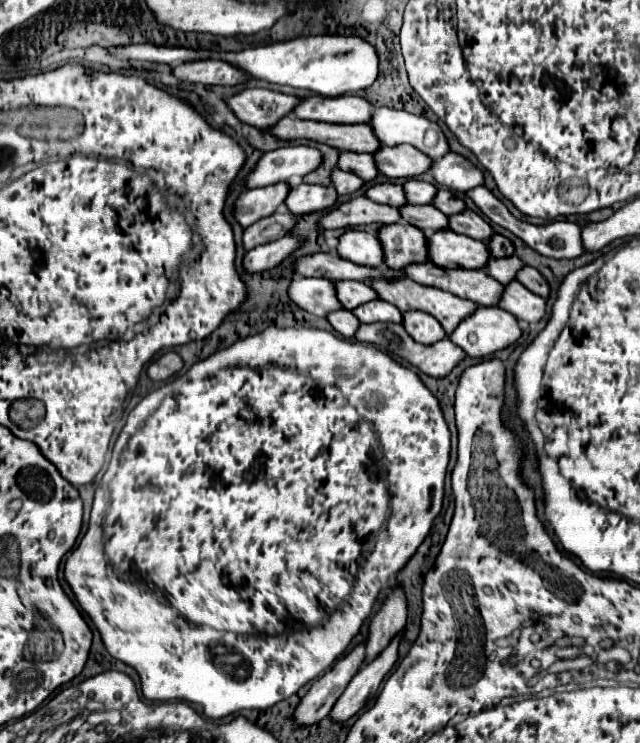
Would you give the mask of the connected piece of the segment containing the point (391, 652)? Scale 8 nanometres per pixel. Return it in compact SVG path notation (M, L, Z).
M397 634L393 638L393 642L373 662L369 662L365 668L361 668L353 676L353 680L349 682L349 686L345 688L345 692L339 696L333 710L329 712L331 722L347 722L351 716L355 716L367 704L371 694L373 696L377 694L379 684L383 682L385 674L393 668L395 660L397 660L399 638L401 638L401 634Z

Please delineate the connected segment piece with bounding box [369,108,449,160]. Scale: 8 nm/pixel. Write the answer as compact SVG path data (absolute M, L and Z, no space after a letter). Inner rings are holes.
M377 108L375 112L373 112L373 116L371 116L371 120L369 120L369 126L373 128L373 134L375 134L375 138L381 142L381 144L385 144L385 146L395 146L395 144L411 144L411 146L415 146L417 150L421 150L421 152L425 152L429 158L441 158L445 152L449 152L449 146L447 146L447 140L445 140L445 136L443 136L443 132L439 130L439 126L435 124L435 122L429 122L427 118L423 118L423 116L415 116L415 114L409 114L409 112L403 112L403 110L391 110L391 108ZM429 128L433 128L433 130L439 130L439 140L437 140L437 144L435 146L425 146L425 142L423 142L423 136L425 136L425 130L429 130Z

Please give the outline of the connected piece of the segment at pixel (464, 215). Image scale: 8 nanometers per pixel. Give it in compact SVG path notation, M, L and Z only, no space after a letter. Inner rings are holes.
M463 210L459 214L449 216L449 228L457 234L465 234L475 240L489 240L493 234L491 226L471 210Z

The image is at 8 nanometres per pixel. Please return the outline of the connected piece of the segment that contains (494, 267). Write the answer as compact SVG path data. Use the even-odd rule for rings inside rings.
M509 256L509 258L491 258L485 266L485 272L495 278L501 284L507 284L509 280L515 278L517 268L523 268L521 260L517 256Z

